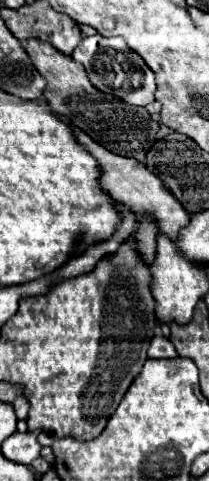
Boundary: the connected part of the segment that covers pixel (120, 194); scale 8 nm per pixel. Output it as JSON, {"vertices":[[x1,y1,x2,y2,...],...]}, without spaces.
{"vertices":[[74,128,74,134,80,142,84,142,88,146,92,156,96,156,96,160,100,162,100,166,102,166,102,178,100,178,102,188,108,194,112,194,120,204,128,204,138,216,144,216,144,212,152,212,152,216,156,216,156,224,160,224,160,232,168,234,168,236,176,236,176,230,180,230,184,224,188,224,190,216,186,216,184,208,180,208,180,202,162,186,162,182,142,162,108,152,106,148,96,144,90,136,86,136,78,128]]}

